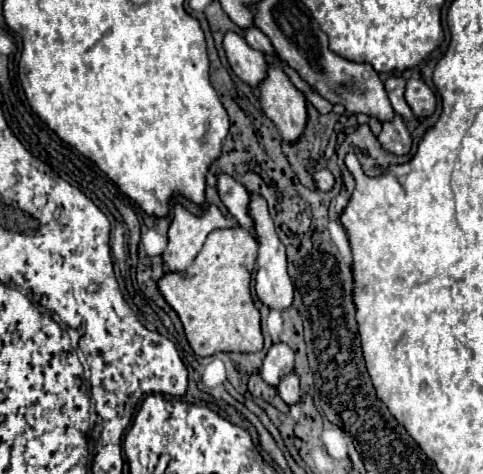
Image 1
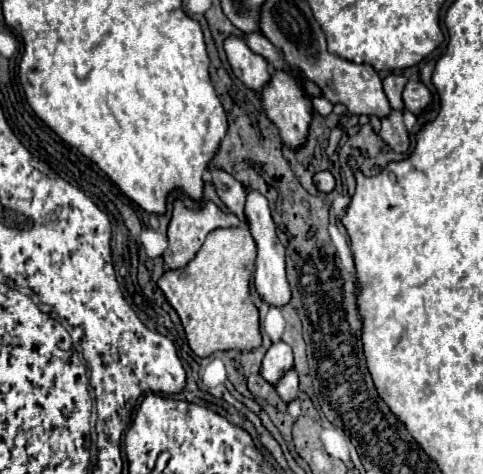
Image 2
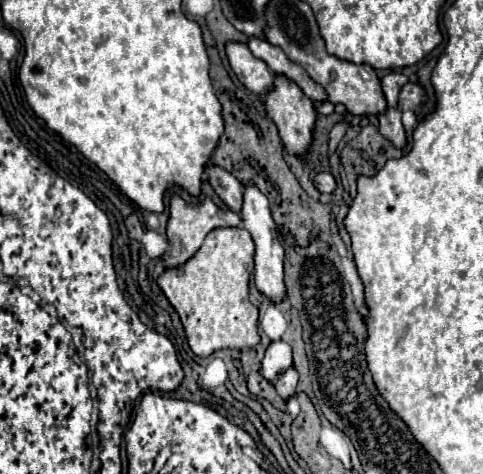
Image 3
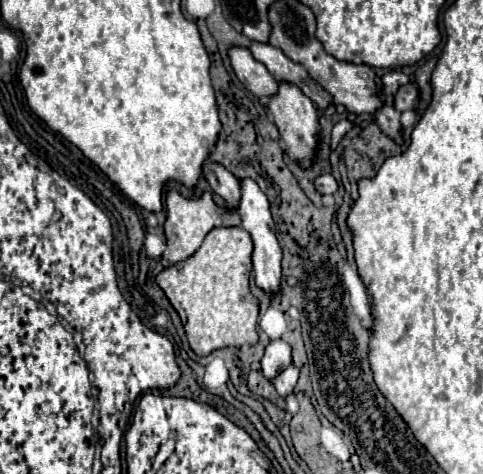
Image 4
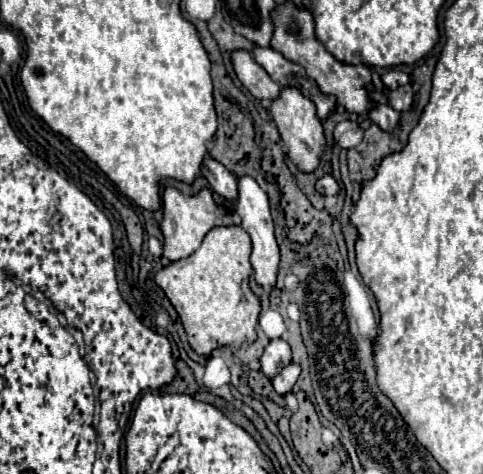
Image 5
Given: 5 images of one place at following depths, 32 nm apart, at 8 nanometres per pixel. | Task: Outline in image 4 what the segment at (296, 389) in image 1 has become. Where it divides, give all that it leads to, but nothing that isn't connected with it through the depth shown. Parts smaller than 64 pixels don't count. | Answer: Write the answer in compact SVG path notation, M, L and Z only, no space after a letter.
M290 364L286 370L282 370L282 372L272 380L276 392L278 392L280 396L288 396L288 394L294 390L296 382L298 382L298 374L300 374L300 370L298 370L294 364Z

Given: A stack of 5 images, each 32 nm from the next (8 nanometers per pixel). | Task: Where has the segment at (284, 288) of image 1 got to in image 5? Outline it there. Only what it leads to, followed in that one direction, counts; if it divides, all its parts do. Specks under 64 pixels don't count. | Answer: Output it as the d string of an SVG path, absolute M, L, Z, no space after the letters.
M240 176L238 178L238 196L236 196L234 206L236 206L238 216L242 218L242 228L248 232L248 236L252 240L250 262L252 262L252 268L254 268L254 278L260 286L270 290L276 284L280 250L278 250L278 244L276 244L276 238L274 238L274 224L272 224L272 216L270 216L268 196L252 176Z

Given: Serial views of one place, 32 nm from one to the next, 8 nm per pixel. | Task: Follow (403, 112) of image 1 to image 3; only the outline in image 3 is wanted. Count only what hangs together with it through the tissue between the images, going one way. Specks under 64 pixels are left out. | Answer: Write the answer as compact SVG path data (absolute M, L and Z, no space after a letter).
M390 72L382 78L382 92L384 92L384 98L388 102L388 106L396 106L396 96L400 92L400 88L408 82L408 78L400 72Z

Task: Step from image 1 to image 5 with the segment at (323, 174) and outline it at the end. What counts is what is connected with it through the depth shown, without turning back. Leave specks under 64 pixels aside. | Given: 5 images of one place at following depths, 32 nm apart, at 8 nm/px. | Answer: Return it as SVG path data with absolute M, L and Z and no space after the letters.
M326 174L324 178L320 178L320 180L316 182L316 190L318 190L320 194L324 194L324 196L336 196L336 194L340 192L340 186L338 186L338 182L336 182L330 174Z

